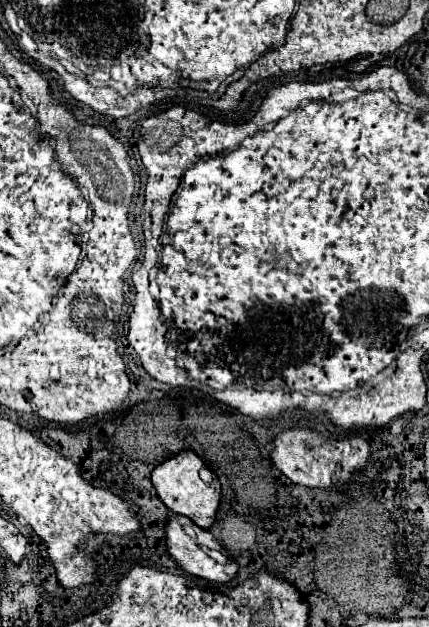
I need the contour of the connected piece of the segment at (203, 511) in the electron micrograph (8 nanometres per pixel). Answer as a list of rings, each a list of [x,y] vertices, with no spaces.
[[[180,452],[178,456],[166,460],[158,468],[154,468],[152,484],[154,484],[160,500],[166,504],[168,510],[172,510],[174,514],[180,514],[180,516],[188,516],[200,528],[210,530],[214,526],[214,522],[216,522],[220,496],[212,486],[208,486],[206,482],[200,480],[198,472],[202,468],[204,468],[204,462],[194,452]]]

